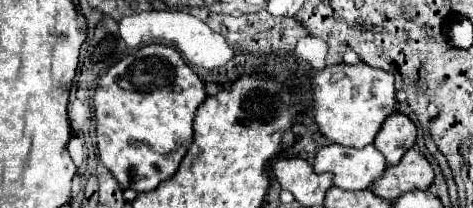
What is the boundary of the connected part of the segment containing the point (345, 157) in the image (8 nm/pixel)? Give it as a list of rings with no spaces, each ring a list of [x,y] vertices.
[[[340,144],[324,146],[312,164],[314,172],[330,172],[332,184],[344,190],[370,188],[386,168],[384,156],[370,144],[360,150],[346,148]]]

